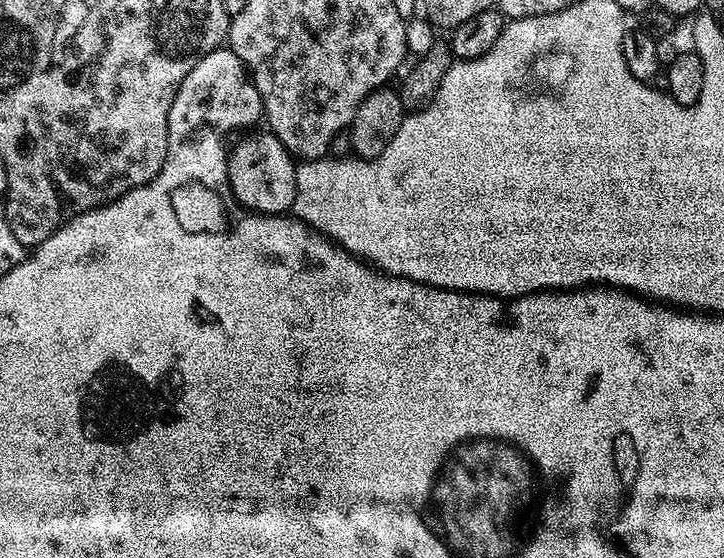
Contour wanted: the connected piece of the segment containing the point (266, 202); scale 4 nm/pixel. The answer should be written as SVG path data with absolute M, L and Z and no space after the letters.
M263 130L257 136L245 135L228 152L228 181L237 202L250 212L259 212L265 216L288 214L296 206L296 166L297 161L291 152L282 146L282 142L271 131Z

